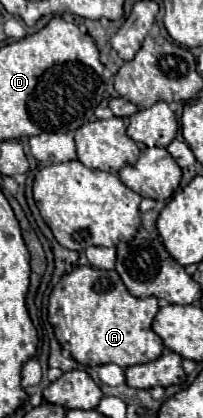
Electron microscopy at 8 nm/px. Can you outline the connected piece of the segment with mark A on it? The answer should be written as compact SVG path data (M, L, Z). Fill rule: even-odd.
M76 266L70 274L64 274L54 286L48 304L50 324L58 342L84 366L118 364L128 368L156 360L164 352L160 336L152 330L156 312L156 298L140 300L126 290L118 272L92 266Z

